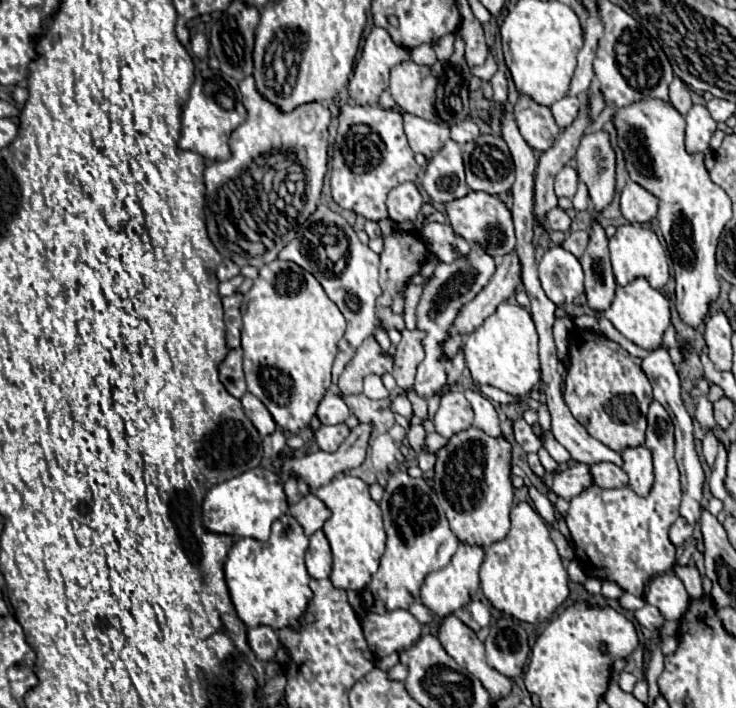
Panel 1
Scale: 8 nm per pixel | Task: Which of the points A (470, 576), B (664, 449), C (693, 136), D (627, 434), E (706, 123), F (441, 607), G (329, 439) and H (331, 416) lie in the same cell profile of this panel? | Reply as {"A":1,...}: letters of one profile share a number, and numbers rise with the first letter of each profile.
{"A":1,"B":2,"C":3,"D":4,"E":3,"F":1,"G":5,"H":6}

